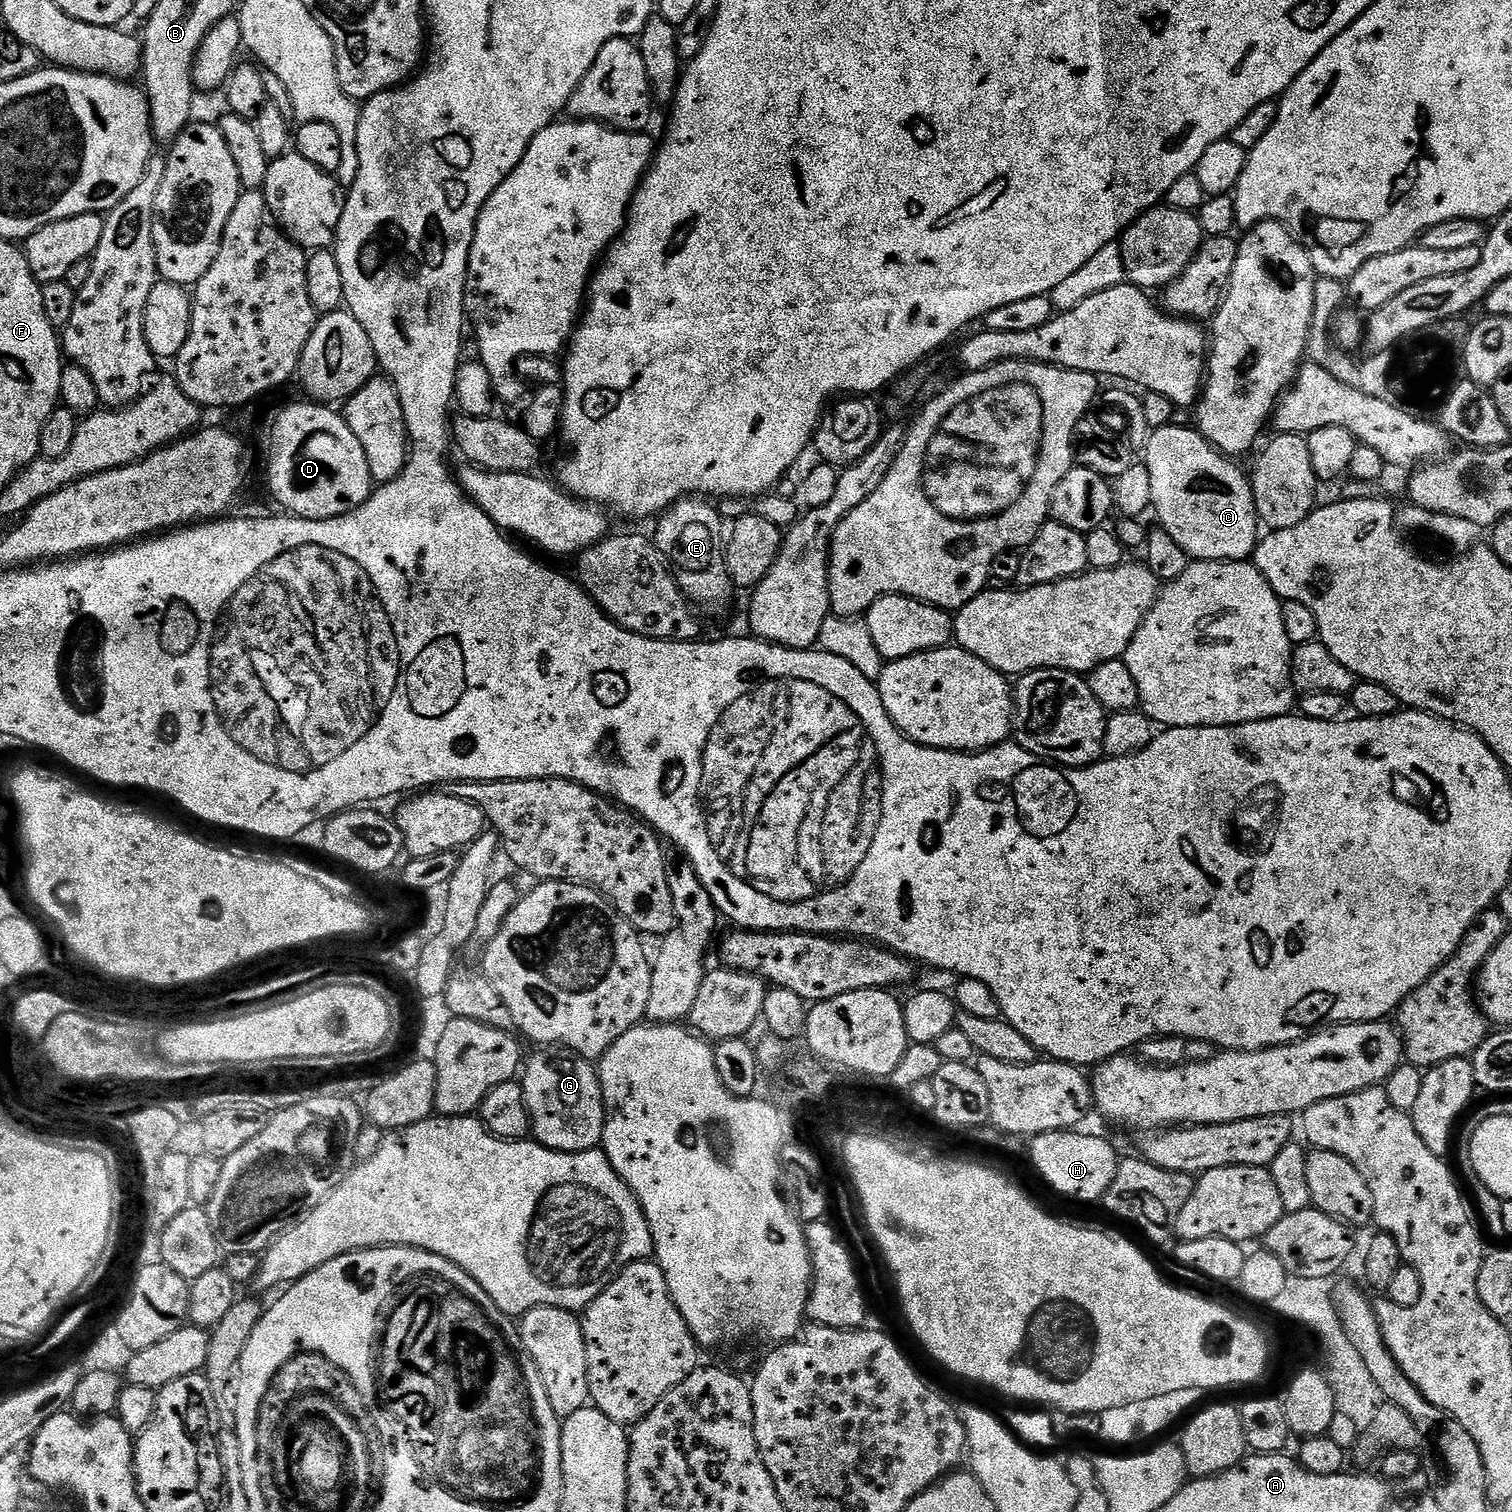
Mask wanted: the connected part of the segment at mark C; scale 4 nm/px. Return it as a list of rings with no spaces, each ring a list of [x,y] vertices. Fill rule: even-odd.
[[[1179,422],[1155,429],[1142,449],[1142,463],[1150,470],[1152,508],[1160,519],[1159,527],[1192,560],[1248,560],[1255,553],[1262,525],[1256,515],[1249,473],[1243,472],[1235,459],[1218,451],[1199,430],[1192,426],[1183,428]]]

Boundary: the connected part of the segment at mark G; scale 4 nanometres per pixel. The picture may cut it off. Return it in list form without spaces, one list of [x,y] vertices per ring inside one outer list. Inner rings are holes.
[[[548,1046],[543,1050],[536,1050],[532,1057],[527,1057],[522,1068],[522,1083],[524,1085],[524,1097],[528,1113],[532,1119],[531,1135],[537,1144],[544,1144],[556,1152],[589,1152],[591,1148],[597,1147],[604,1139],[604,1099],[602,1098],[602,1086],[600,1085],[600,1074],[597,1065],[591,1060],[586,1060],[582,1056],[575,1055],[567,1050],[561,1050],[556,1046]]]

